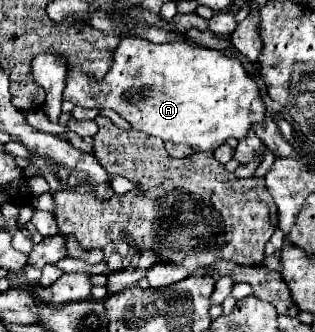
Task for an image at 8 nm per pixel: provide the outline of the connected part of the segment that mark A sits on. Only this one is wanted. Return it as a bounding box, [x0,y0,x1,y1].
[64,36,266,152]

